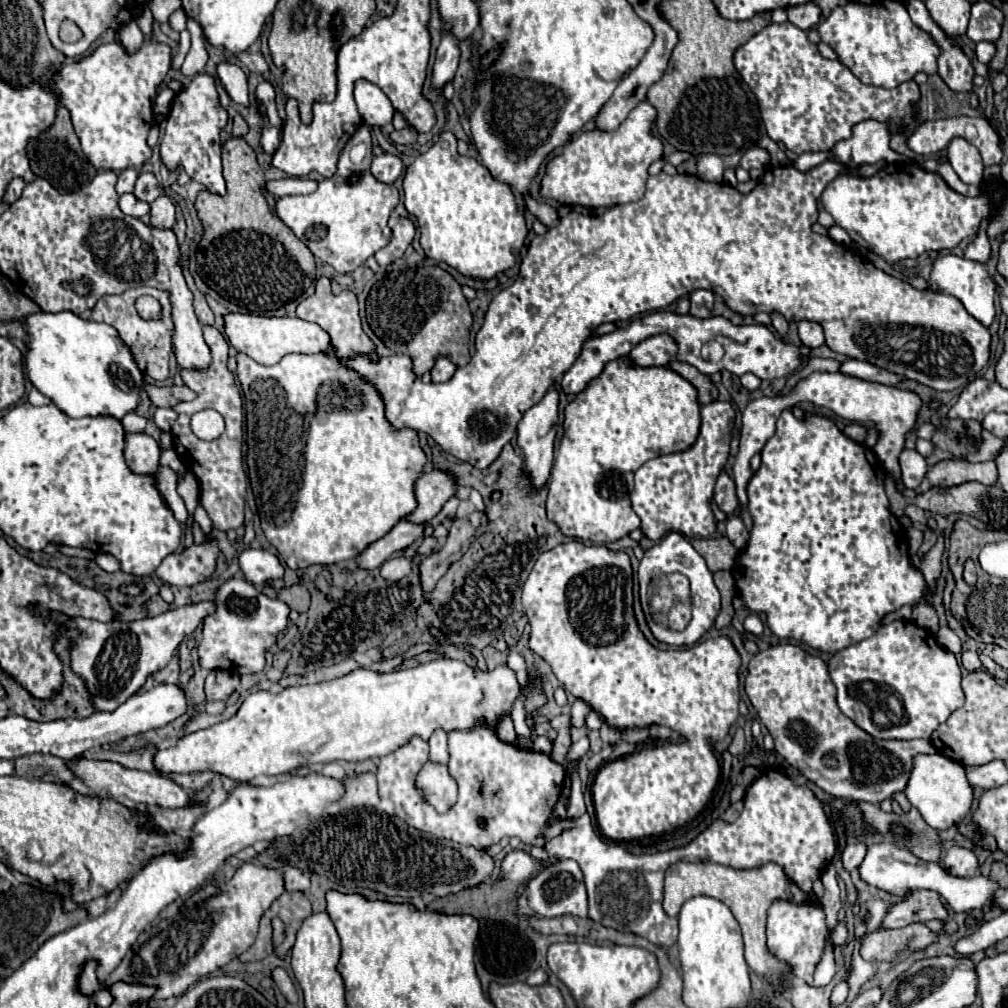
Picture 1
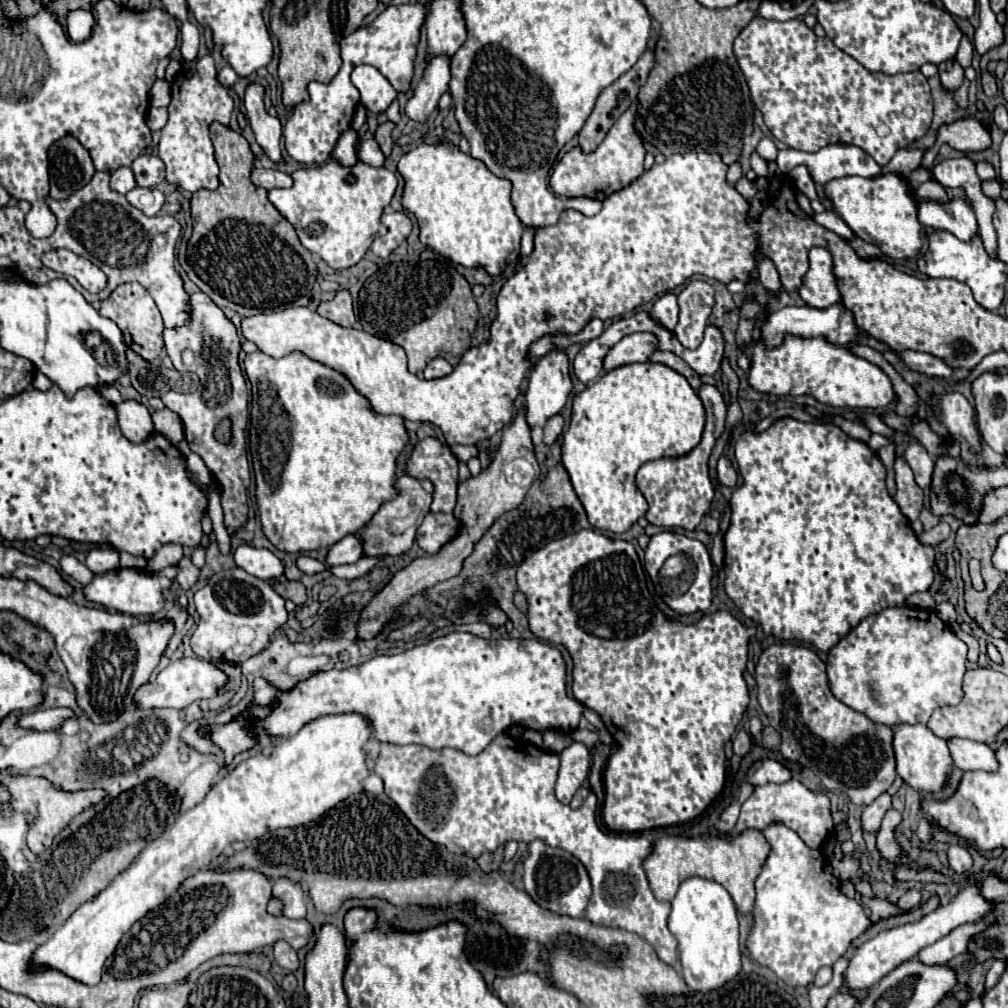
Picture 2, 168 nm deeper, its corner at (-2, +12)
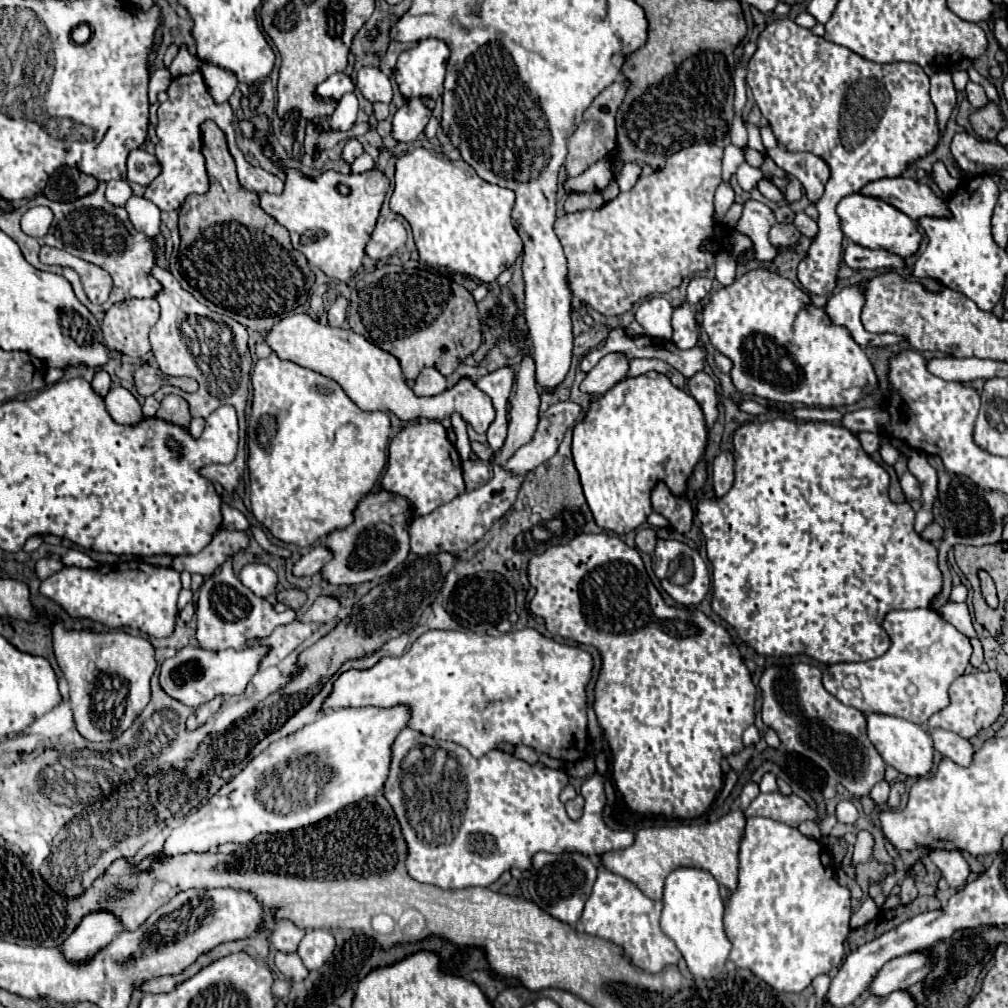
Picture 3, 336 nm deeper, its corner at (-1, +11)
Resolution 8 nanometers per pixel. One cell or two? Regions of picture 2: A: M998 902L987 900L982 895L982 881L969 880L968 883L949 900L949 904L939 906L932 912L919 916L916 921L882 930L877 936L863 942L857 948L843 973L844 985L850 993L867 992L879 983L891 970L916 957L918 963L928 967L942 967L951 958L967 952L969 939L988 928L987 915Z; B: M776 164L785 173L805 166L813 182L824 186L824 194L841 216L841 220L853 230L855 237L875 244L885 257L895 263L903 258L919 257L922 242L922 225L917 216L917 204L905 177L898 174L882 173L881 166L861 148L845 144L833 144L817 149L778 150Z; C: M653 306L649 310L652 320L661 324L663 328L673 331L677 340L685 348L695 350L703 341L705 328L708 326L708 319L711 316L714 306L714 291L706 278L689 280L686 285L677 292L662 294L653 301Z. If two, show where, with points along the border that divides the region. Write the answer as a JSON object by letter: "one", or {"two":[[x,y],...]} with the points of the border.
{"A":{"two":[[984,921],[972,922],[968,925],[956,927],[921,948],[915,954],[916,956]]},"B":{"two":[[881,172],[879,175],[870,178],[855,174],[844,175],[832,179],[824,186]]},"C":{"two":[[677,292],[676,304],[678,306],[678,315],[672,330]]}}

